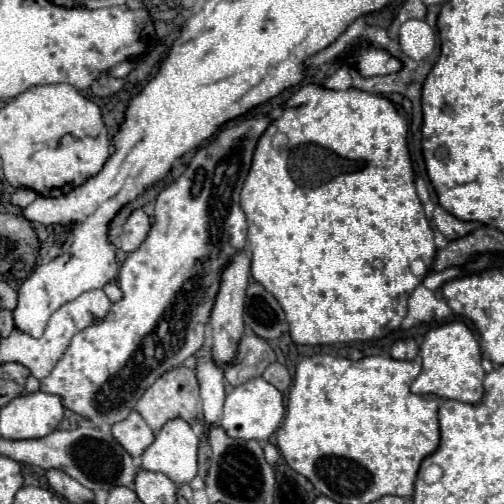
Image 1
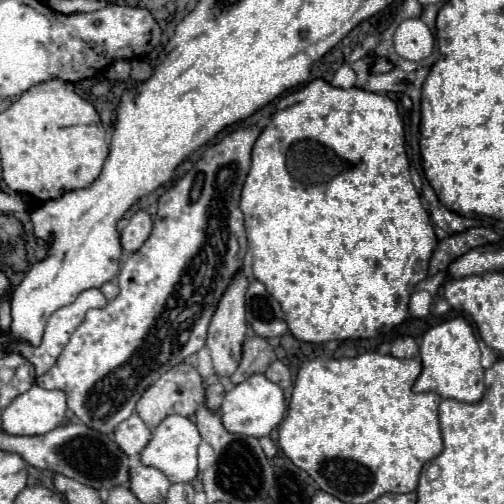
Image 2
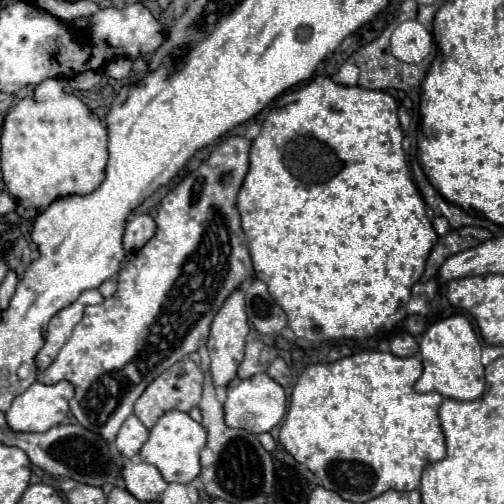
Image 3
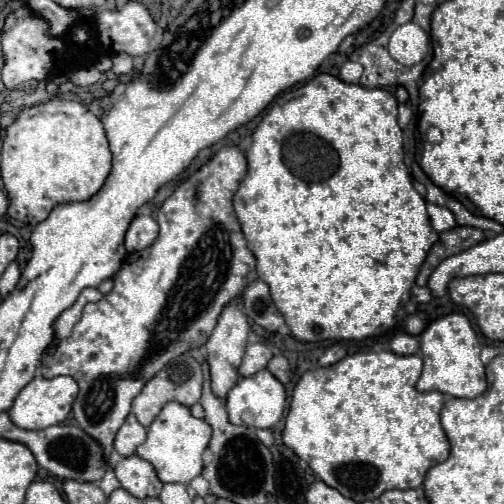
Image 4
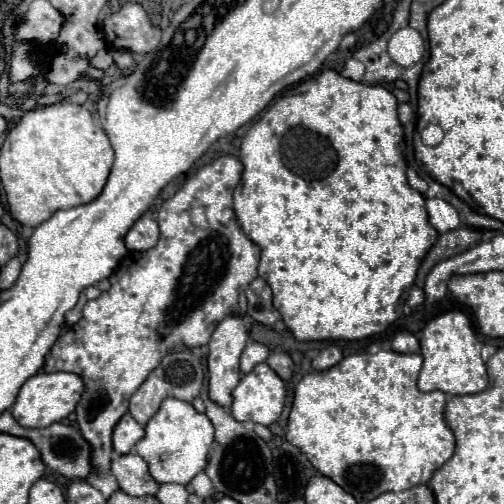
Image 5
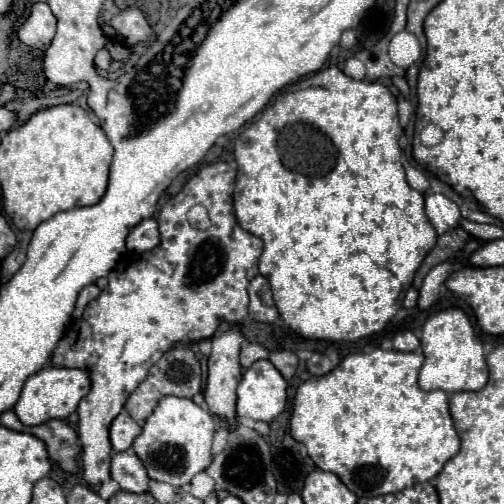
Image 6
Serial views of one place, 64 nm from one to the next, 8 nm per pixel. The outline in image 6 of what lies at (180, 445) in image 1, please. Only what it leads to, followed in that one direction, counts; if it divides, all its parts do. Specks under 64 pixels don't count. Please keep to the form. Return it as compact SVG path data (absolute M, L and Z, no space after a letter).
M164 396L156 410L144 424L142 434L134 440L132 448L138 458L144 462L146 472L152 480L166 482L172 486L188 484L198 472L206 470L212 462L212 436L214 436L214 420L210 412L196 406L188 398Z

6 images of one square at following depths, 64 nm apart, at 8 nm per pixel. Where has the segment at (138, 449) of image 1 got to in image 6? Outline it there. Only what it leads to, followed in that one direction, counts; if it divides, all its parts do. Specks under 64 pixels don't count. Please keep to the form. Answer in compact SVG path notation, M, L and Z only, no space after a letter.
M122 410L116 416L116 420L112 422L112 426L110 426L110 442L112 442L112 448L116 452L126 452L132 446L134 438L140 432L142 432L142 428L128 416L126 410Z

